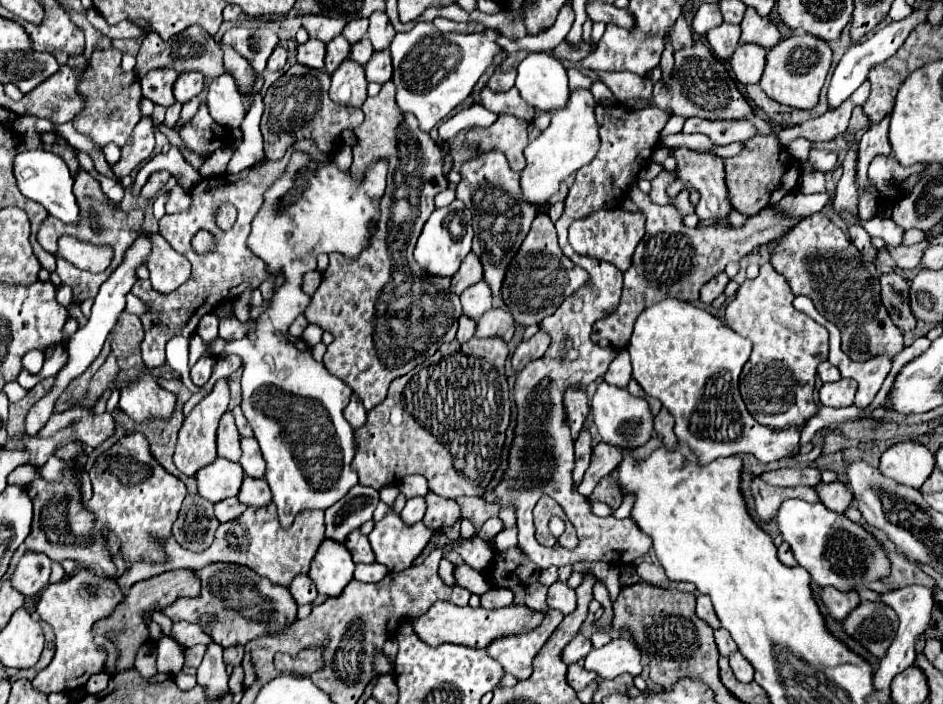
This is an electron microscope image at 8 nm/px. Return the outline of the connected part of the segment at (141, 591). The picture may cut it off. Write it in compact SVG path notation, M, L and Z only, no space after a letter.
M188 569L162 573L158 577L152 577L148 581L140 581L140 583L132 585L130 595L124 599L124 603L118 605L118 609L110 615L110 619L98 621L98 625L93 625L92 628L94 638L99 638L99 634L102 636L108 635L114 645L116 645L116 649L118 649L118 661L116 661L116 669L112 671L112 675L118 675L118 673L128 671L128 669L134 667L136 651L150 637L146 619L152 615L152 611L156 611L160 605L162 607L170 605L178 597L196 597L198 593L200 593L200 585L198 585L198 581L194 581L194 571L188 571Z

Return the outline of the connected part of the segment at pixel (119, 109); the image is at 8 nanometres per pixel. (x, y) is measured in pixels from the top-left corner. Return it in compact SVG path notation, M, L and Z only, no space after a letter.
M114 47L94 51L82 75L82 81L78 83L78 93L82 93L84 109L72 119L72 123L74 123L74 129L90 137L100 151L108 143L116 143L118 147L122 147L126 139L132 135L132 129L136 127L136 123L142 119L140 81L134 71L132 73L122 71L120 59L122 59L122 53Z

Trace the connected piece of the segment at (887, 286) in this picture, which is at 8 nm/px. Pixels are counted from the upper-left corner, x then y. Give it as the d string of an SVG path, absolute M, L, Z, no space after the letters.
M888 273L880 277L882 303L886 305L894 325L900 331L912 331L916 327L916 317L910 311L910 283L898 273Z

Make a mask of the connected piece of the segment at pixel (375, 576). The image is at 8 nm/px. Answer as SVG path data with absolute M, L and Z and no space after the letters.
M356 565L356 571L354 571L354 579L356 581L362 581L362 583L378 583L384 579L384 575L388 573L388 569L384 565Z

